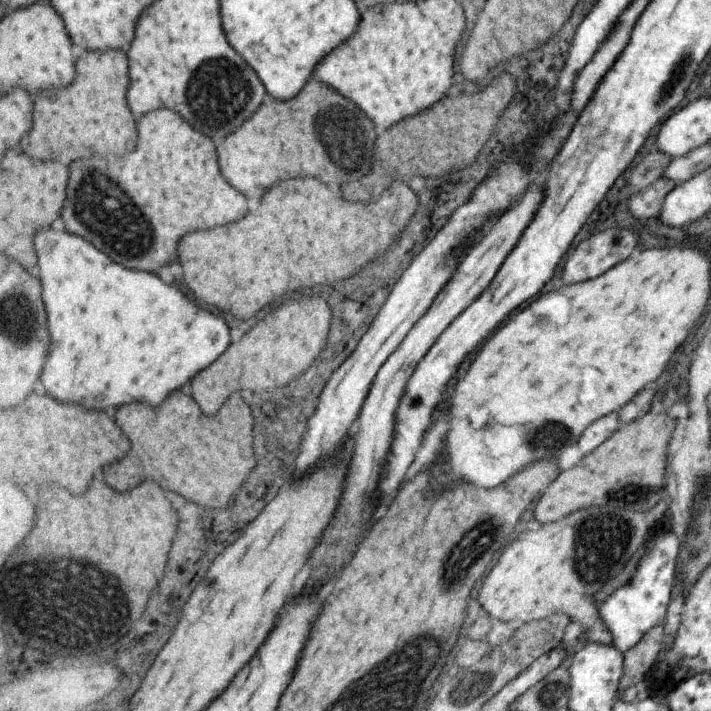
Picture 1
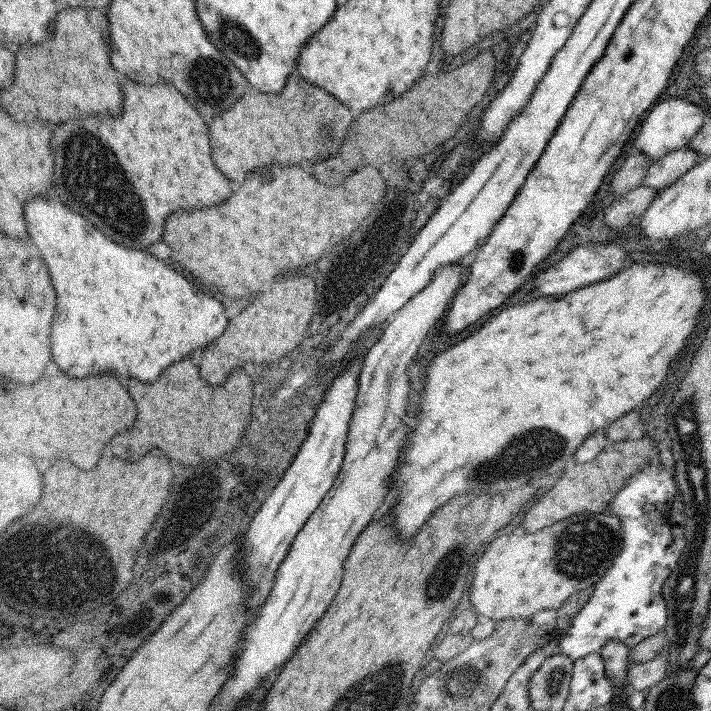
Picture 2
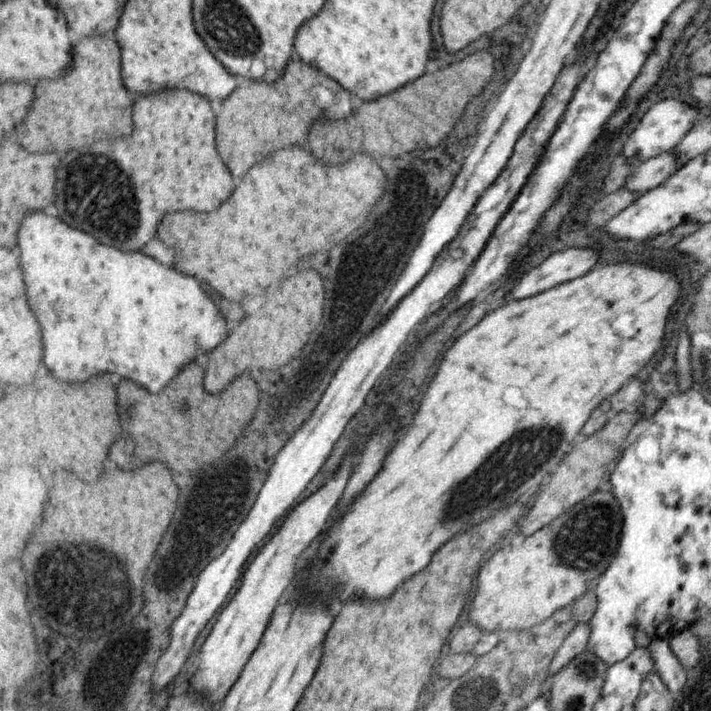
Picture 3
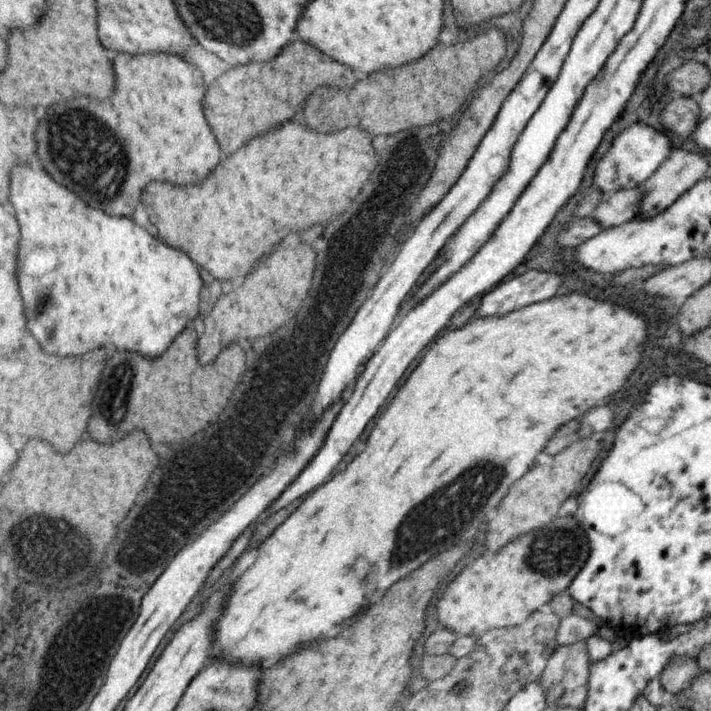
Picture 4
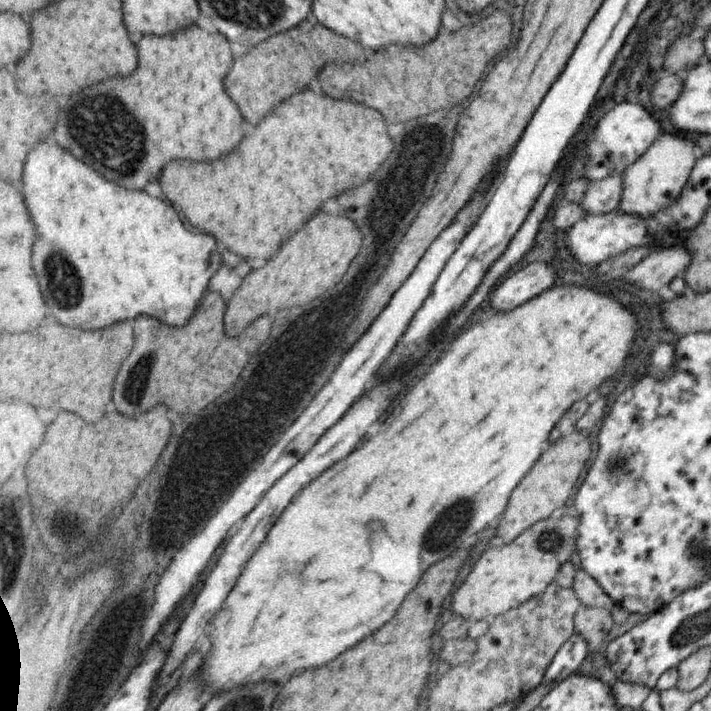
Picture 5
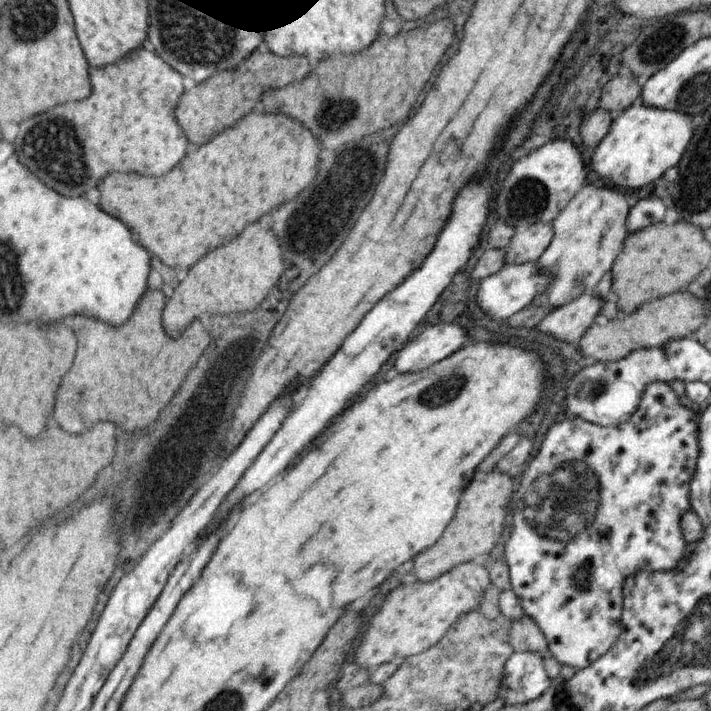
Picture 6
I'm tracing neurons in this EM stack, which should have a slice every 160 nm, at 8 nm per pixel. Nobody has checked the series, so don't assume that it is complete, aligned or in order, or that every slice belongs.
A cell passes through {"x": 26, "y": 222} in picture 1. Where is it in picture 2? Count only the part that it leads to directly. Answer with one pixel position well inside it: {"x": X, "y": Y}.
{"x": 18, "y": 161}

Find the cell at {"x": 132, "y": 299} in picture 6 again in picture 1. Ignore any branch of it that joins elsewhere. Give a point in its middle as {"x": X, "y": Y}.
{"x": 122, "y": 337}

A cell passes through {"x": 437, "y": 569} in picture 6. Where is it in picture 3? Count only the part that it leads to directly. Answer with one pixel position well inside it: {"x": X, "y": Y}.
{"x": 577, "y": 478}

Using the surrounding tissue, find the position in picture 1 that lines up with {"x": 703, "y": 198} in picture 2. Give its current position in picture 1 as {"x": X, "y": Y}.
{"x": 699, "y": 200}

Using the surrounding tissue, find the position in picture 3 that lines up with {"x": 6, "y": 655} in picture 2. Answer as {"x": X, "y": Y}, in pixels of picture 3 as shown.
{"x": 56, "y": 704}

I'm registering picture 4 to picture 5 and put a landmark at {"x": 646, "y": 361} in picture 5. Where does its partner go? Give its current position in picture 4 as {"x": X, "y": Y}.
{"x": 631, "y": 381}

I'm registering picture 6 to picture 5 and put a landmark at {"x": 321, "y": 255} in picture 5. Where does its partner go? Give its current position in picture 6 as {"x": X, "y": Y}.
{"x": 241, "y": 287}

